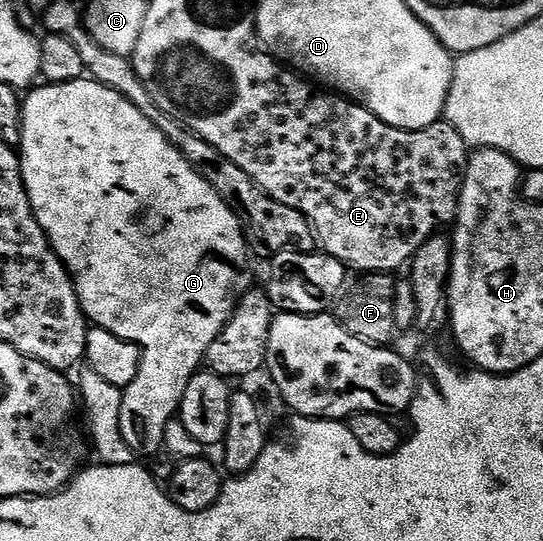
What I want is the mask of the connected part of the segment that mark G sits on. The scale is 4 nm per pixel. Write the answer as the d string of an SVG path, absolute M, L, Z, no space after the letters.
M90 78L64 84L44 83L43 88L39 87L32 87L22 101L23 137L17 151L25 190L33 206L33 214L45 230L48 242L51 243L51 249L59 256L60 262L75 281L75 292L79 296L79 305L83 307L84 316L94 327L109 330L109 334L117 334L117 338L138 346L141 352L141 366L137 370L137 378L133 378L130 386L123 389L121 438L129 442L129 450L133 450L136 457L158 456L164 451L165 426L176 419L179 403L185 394L185 386L191 381L192 376L200 371L209 346L231 321L235 305L243 297L243 293L252 287L246 272L247 256L249 257L247 238L243 234L237 214L221 198L221 194L213 190L213 186L186 160L183 153L171 143L171 139L137 105L129 102L121 93Z

